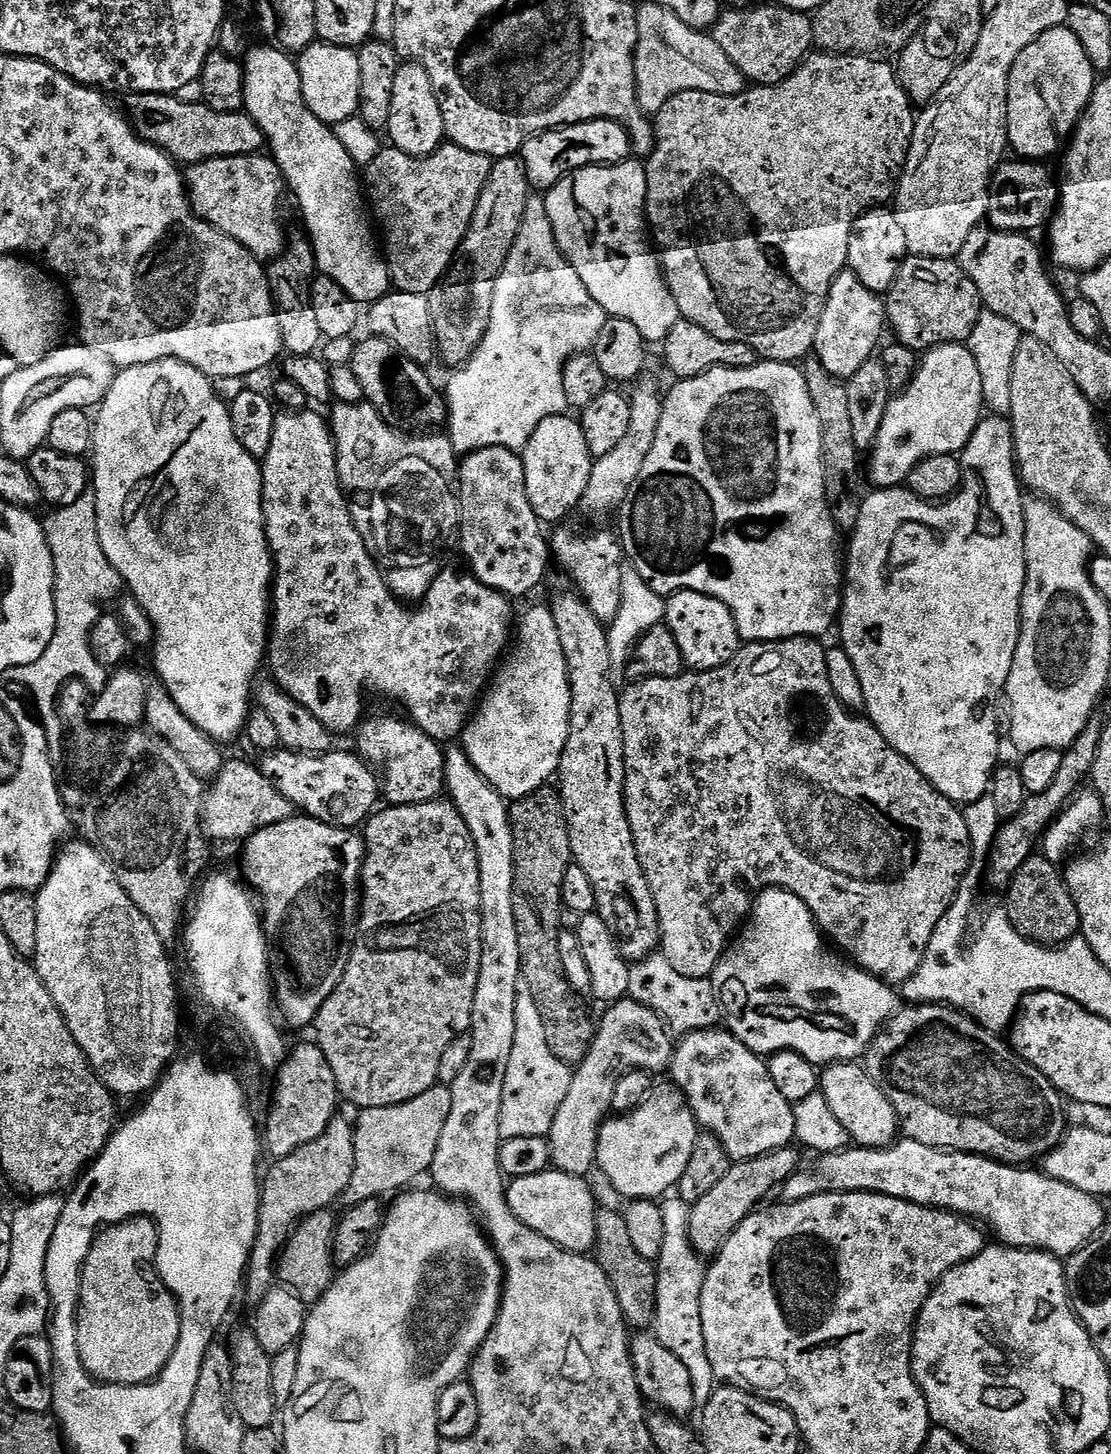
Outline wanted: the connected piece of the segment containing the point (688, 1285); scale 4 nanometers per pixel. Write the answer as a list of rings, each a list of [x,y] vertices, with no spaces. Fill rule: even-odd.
[[[679,1196],[668,1199],[661,1203],[663,1240],[656,1261],[656,1312],[652,1330],[656,1332],[657,1343],[670,1350],[690,1370],[696,1396],[708,1401],[715,1392],[716,1379],[709,1355],[706,1354],[705,1334],[702,1331],[701,1296],[707,1267],[701,1256],[693,1250],[689,1240],[691,1205]]]

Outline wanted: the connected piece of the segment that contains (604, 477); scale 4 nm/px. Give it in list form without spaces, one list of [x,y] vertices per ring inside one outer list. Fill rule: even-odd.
[[[641,379],[635,385],[637,388],[630,392],[630,426],[626,429],[622,442],[618,442],[618,446],[614,446],[610,454],[597,456],[592,461],[590,482],[586,486],[586,494],[582,501],[582,508],[592,516],[600,516],[611,508],[619,509],[622,501],[631,496],[634,482],[642,470],[642,462],[646,462],[646,454],[650,454],[650,446],[654,446],[662,407],[662,388],[660,392],[654,381],[643,380]]]

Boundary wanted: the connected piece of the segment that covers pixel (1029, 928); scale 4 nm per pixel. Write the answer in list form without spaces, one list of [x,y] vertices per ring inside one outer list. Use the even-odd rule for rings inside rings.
[[[1033,854],[1029,860],[1022,862],[1022,866],[1016,871],[1006,889],[1006,895],[1008,895],[1006,911],[1010,922],[1030,940],[1045,946],[1059,946],[1080,932],[1078,906],[1074,906],[1074,898],[1070,894],[1068,883],[1064,881],[1061,869],[1045,855]]]

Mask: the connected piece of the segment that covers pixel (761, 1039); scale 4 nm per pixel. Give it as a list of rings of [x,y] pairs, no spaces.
[[[785,888],[763,889],[751,901],[750,919],[743,925],[742,931],[735,937],[731,947],[725,951],[724,955],[716,963],[716,969],[712,971],[710,979],[723,1019],[726,1022],[728,1019],[727,1031],[733,1032],[751,1052],[756,1053],[761,1058],[767,1058],[774,1052],[797,1052],[799,1056],[806,1058],[817,1066],[827,1066],[835,1061],[859,1061],[864,1053],[868,1051],[868,1047],[871,1046],[872,1039],[879,1034],[884,1025],[898,1011],[898,1003],[896,1004],[896,996],[898,1000],[897,989],[881,980],[880,977],[873,976],[872,973],[867,972],[851,959],[845,958],[839,951],[833,950],[824,933],[816,925],[816,920],[812,916],[812,911],[806,906],[806,902],[802,902],[802,898],[798,898],[794,893],[785,890]]]

